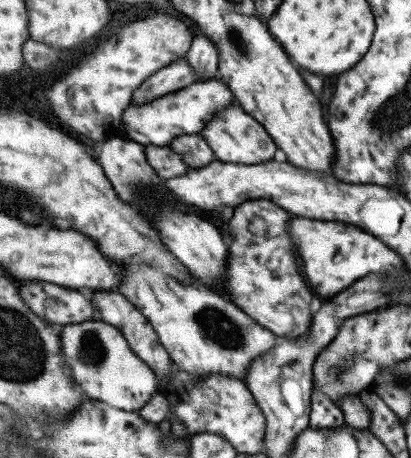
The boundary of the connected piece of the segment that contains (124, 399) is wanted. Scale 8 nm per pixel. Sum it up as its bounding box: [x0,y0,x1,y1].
[62,320,159,412]

